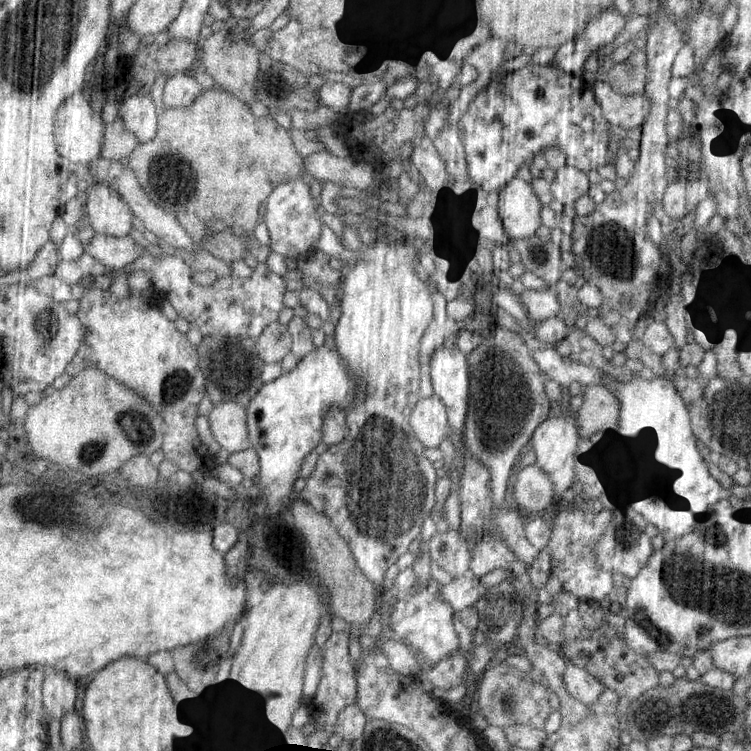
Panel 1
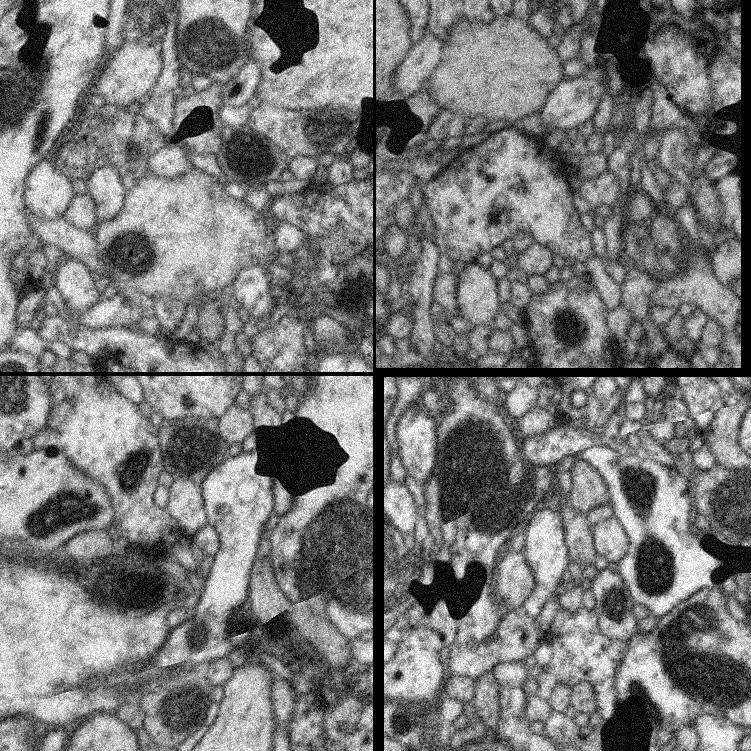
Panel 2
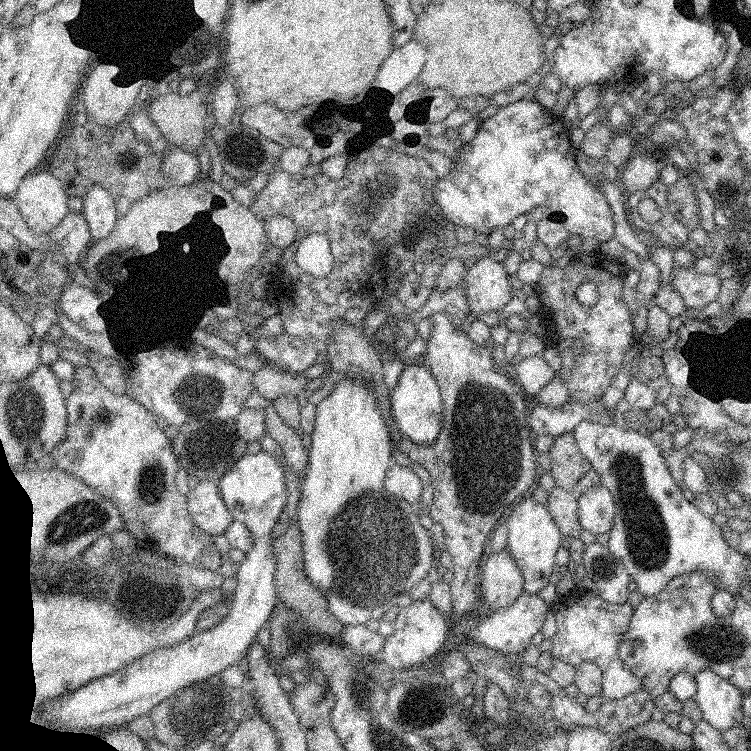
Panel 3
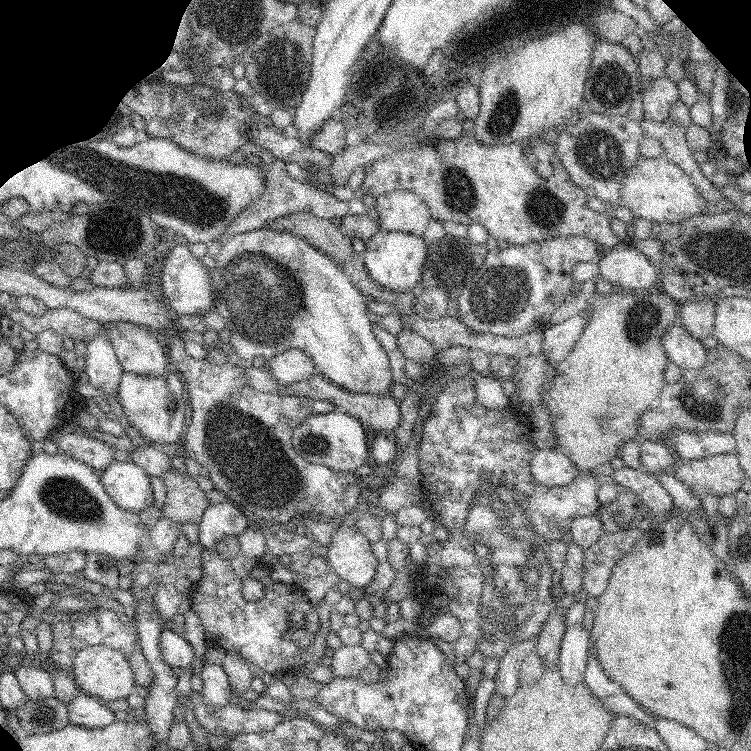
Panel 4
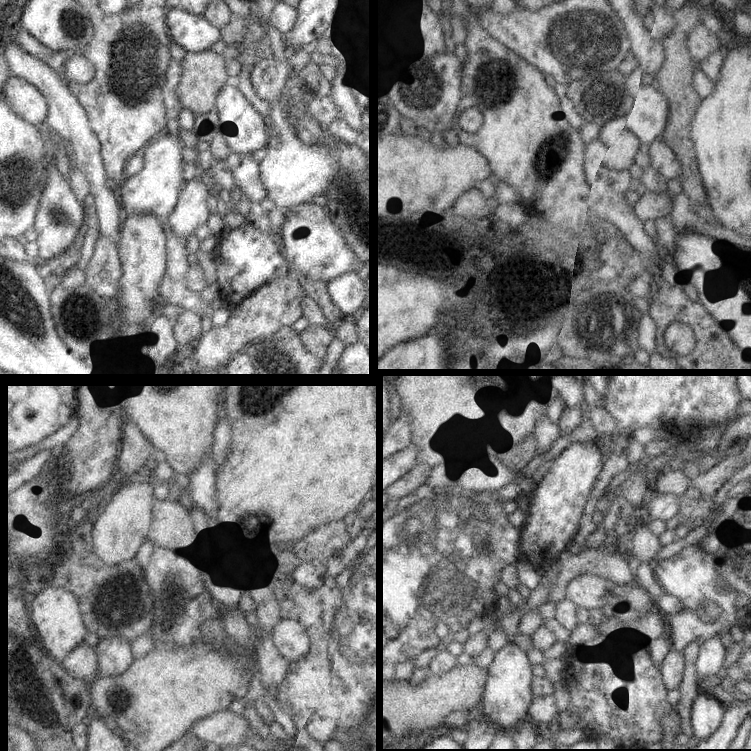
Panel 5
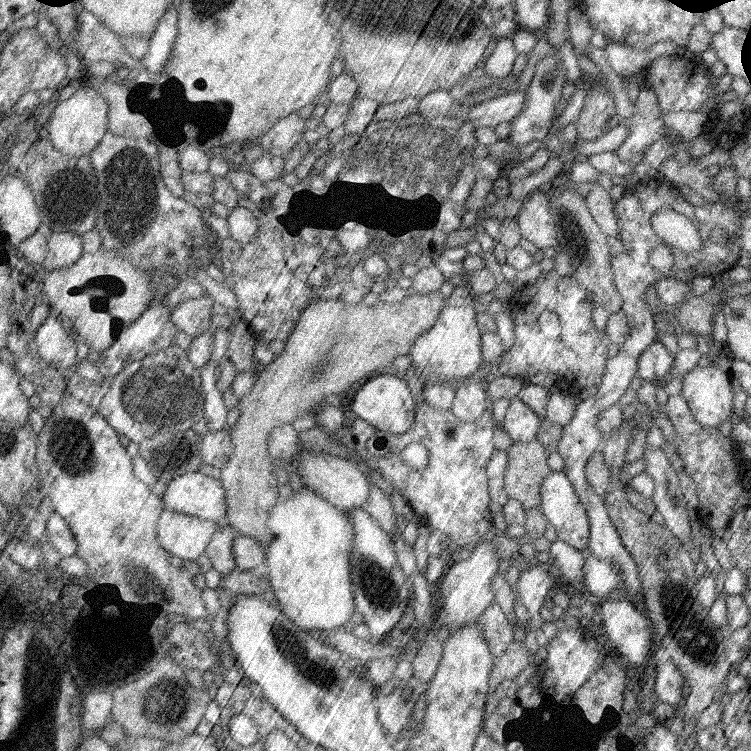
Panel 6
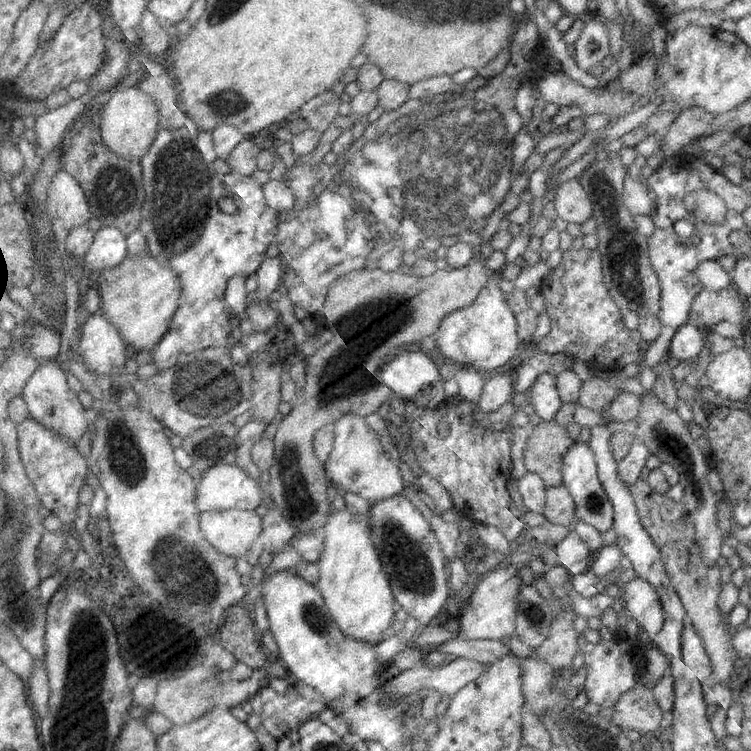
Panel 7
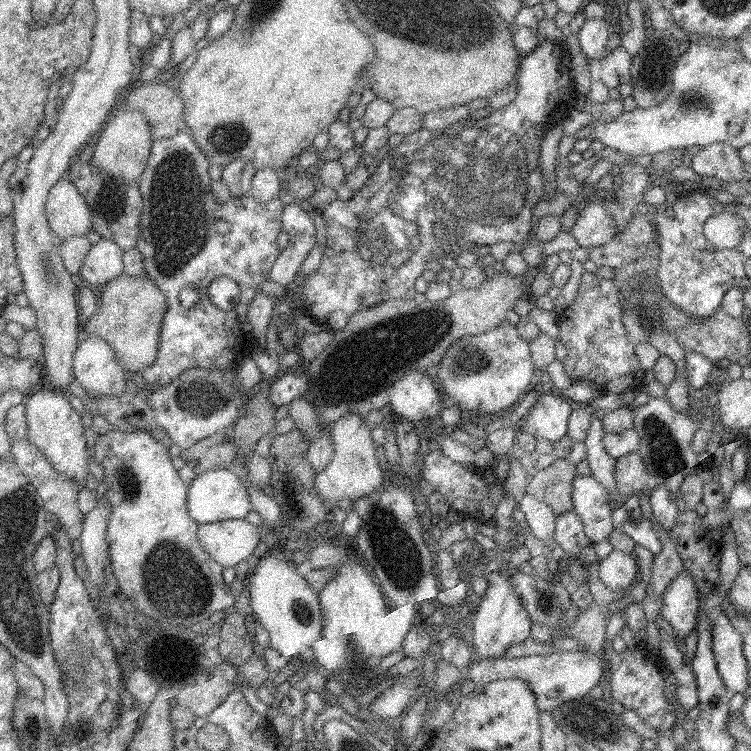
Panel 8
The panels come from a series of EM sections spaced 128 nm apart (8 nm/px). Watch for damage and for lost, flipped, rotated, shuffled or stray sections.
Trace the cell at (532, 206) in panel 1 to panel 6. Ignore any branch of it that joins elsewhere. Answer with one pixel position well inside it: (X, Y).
(451, 352)

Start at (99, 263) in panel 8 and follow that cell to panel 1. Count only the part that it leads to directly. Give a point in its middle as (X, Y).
(140, 113)

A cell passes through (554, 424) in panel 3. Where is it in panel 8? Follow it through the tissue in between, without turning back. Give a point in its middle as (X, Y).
(549, 418)

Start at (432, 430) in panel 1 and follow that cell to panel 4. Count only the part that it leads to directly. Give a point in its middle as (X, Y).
(289, 366)

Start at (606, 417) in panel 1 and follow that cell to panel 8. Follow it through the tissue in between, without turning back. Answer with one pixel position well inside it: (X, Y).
(552, 485)

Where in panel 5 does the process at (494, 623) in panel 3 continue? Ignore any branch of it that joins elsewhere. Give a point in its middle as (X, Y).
(192, 207)

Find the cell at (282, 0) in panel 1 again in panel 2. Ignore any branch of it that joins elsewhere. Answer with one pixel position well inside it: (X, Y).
(243, 88)

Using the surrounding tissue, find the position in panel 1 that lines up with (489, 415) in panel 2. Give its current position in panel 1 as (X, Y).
(512, 330)

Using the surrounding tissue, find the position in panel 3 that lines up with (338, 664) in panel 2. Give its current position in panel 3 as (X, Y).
(352, 659)

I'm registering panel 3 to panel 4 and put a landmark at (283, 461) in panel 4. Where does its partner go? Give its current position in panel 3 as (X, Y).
(464, 421)

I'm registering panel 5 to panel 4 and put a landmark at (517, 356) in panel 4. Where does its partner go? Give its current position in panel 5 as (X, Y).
(248, 748)

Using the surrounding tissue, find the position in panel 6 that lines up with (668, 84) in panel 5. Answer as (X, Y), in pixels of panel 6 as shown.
(240, 470)

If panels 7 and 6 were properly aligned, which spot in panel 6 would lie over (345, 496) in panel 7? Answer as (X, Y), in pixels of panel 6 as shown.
(299, 502)

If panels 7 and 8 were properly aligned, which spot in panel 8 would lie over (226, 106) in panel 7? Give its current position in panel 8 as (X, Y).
(245, 132)

